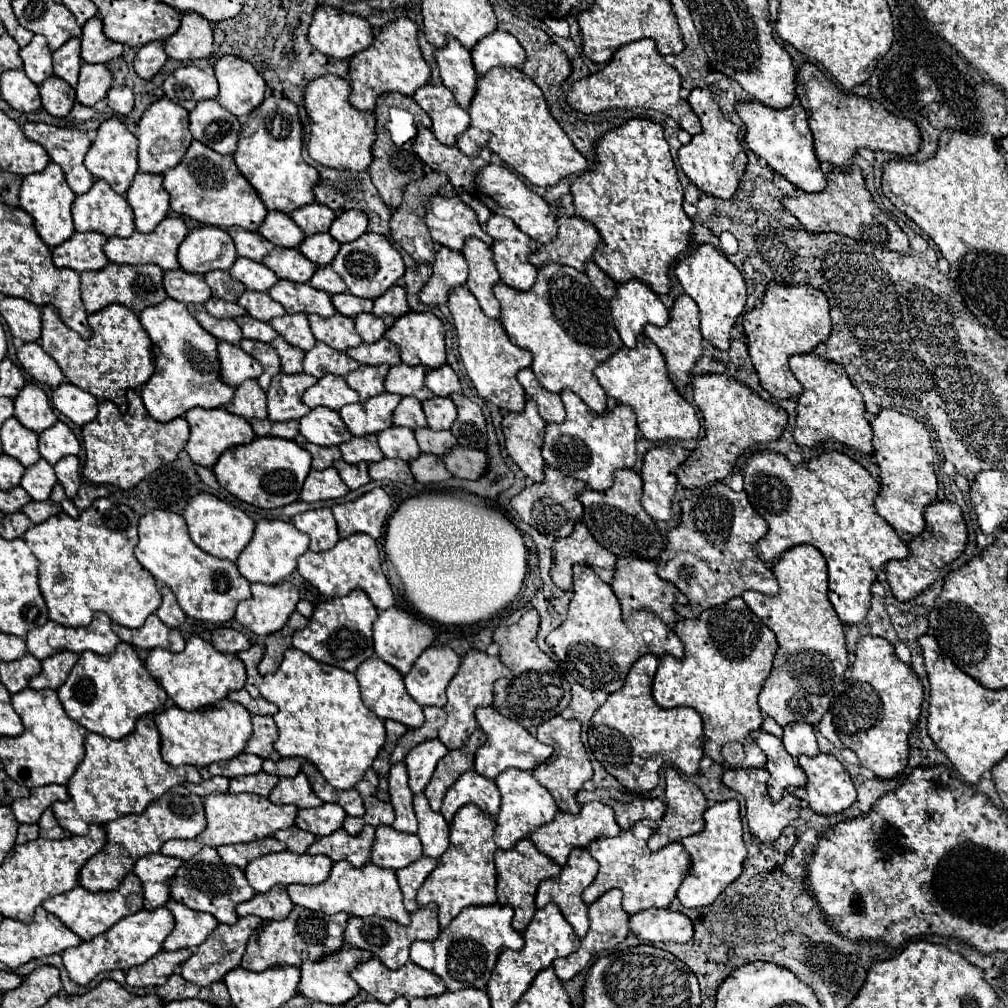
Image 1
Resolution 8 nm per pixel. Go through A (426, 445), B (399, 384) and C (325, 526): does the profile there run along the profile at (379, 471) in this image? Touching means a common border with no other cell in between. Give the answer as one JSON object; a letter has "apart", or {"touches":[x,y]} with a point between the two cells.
{"A":"apart","B":"apart","C":"apart"}

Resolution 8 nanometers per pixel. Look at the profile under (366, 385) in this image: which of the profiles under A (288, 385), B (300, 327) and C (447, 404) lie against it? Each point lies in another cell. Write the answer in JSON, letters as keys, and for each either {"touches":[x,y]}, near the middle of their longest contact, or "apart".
{"A":"apart","B":"apart","C":"apart"}

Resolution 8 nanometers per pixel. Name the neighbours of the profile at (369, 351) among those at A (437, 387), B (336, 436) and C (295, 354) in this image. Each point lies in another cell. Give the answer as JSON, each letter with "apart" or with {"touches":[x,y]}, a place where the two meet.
{"A":"apart","B":"apart","C":"apart"}

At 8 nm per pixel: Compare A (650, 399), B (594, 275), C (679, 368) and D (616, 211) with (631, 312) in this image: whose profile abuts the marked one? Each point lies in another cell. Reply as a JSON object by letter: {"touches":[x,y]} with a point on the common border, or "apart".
{"A":{"touches":[635,345]},"B":{"touches":[616,294]},"C":{"touches":[658,326]},"D":{"touches":[642,283]}}

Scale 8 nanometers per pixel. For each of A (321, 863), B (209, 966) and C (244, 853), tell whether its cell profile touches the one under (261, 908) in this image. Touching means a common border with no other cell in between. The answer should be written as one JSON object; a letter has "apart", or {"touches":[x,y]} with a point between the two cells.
{"A":{"touches":[270,888]},"B":{"touches":[252,915]},"C":"apart"}

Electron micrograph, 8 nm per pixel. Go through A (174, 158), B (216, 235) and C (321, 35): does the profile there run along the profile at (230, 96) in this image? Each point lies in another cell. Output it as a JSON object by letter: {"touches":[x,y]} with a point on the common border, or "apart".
{"A":"apart","B":"apart","C":"apart"}

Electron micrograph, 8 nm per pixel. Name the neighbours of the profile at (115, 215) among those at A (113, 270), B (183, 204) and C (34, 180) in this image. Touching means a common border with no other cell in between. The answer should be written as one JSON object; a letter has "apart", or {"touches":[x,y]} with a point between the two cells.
{"A":"apart","B":"apart","C":{"touches":[71,214]}}

